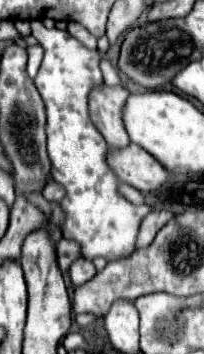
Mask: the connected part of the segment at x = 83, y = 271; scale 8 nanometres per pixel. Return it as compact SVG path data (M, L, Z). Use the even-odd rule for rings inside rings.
M77 258L71 268L69 268L69 278L73 282L73 286L79 286L79 284L85 284L87 280L91 280L95 276L95 266L93 262L85 260L85 258Z

